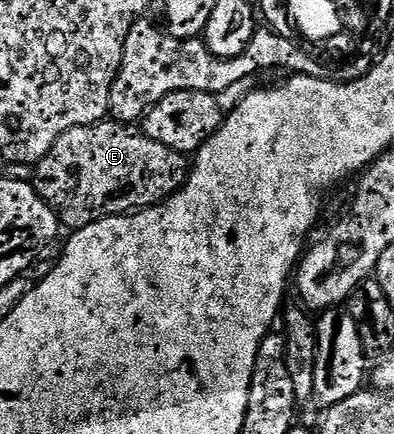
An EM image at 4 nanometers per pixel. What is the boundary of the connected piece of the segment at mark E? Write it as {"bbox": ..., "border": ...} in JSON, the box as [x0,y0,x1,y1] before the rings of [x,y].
{"bbox":[33,121,191,213],"border":[[[116,121],[61,132],[35,166],[33,186],[44,203],[61,213],[101,207],[120,195],[125,195],[129,203],[137,203],[133,205],[149,205],[156,199],[164,201],[184,186],[191,170],[190,160],[182,152],[159,145],[159,141],[151,141],[140,130]]]}

